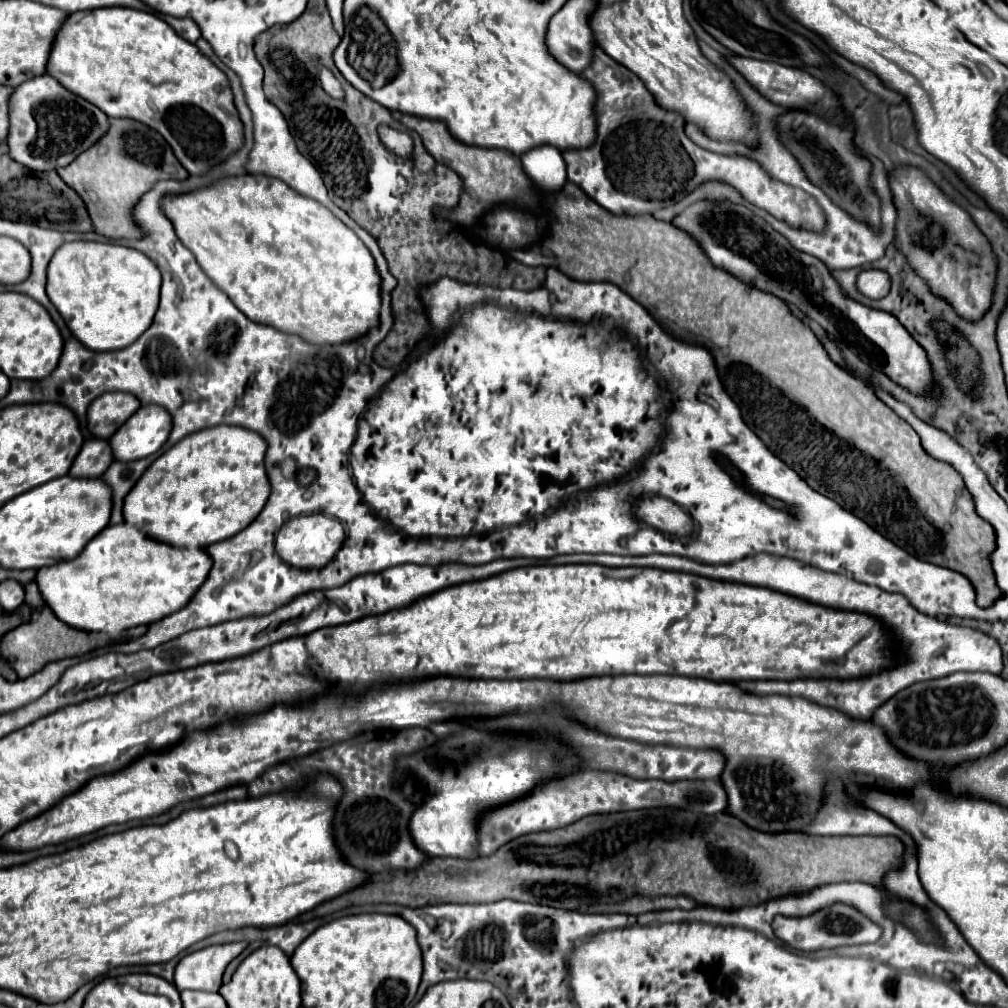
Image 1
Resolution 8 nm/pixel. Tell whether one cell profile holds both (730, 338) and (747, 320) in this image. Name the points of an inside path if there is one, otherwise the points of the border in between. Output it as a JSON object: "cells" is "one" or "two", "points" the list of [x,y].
{"cells":"one","points":[[740,331]]}

